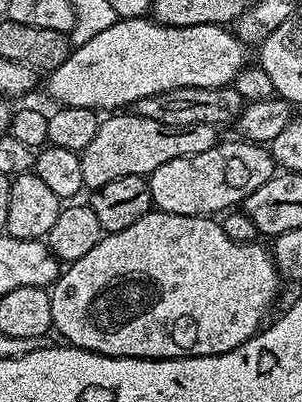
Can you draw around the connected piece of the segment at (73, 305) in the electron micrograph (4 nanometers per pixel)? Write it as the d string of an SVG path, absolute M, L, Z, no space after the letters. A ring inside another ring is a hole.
M152 211L146 213L133 227L125 227L125 231L108 233L89 251L89 255L81 255L81 259L70 262L60 272L54 285L50 286L51 306L53 307L53 329L60 333L64 342L70 343L77 349L88 349L91 353L100 353L106 357L146 357L148 359L166 359L168 357L208 357L221 355L225 351L233 351L244 345L249 338L254 337L264 324L263 316L279 289L281 278L275 267L275 261L270 252L263 249L259 243L233 243L221 231L219 221L206 217L190 217L176 213L161 213Z

